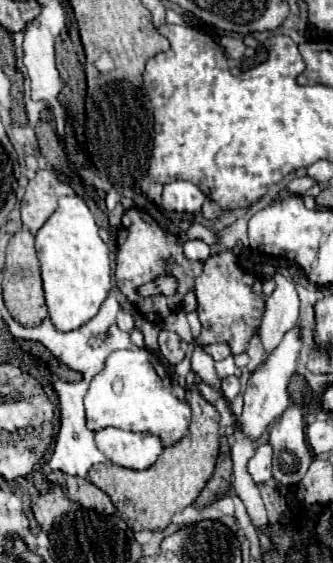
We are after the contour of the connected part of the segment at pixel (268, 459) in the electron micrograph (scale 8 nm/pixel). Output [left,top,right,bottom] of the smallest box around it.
[248,442,272,484]

